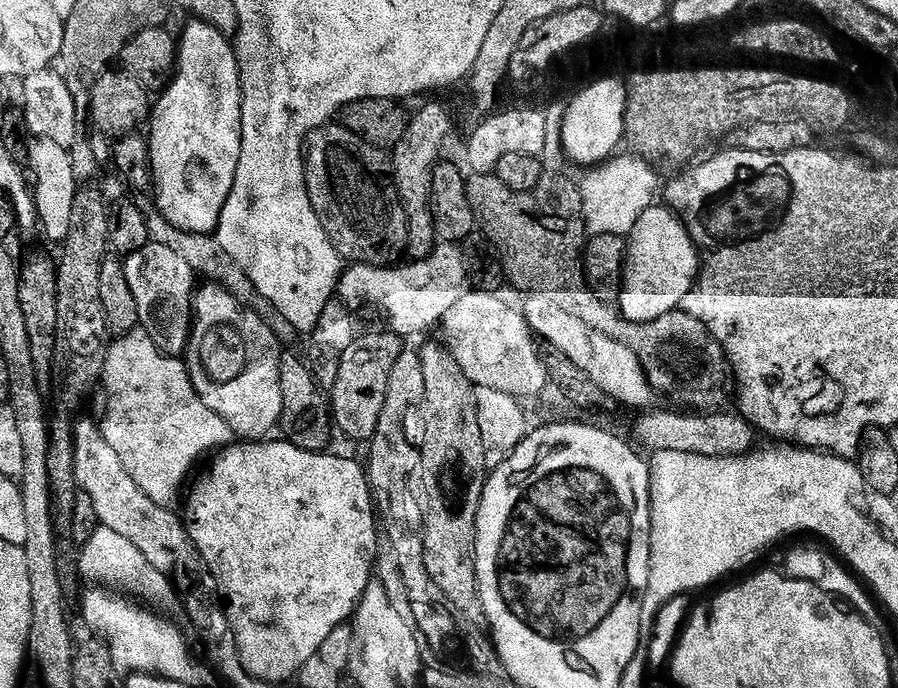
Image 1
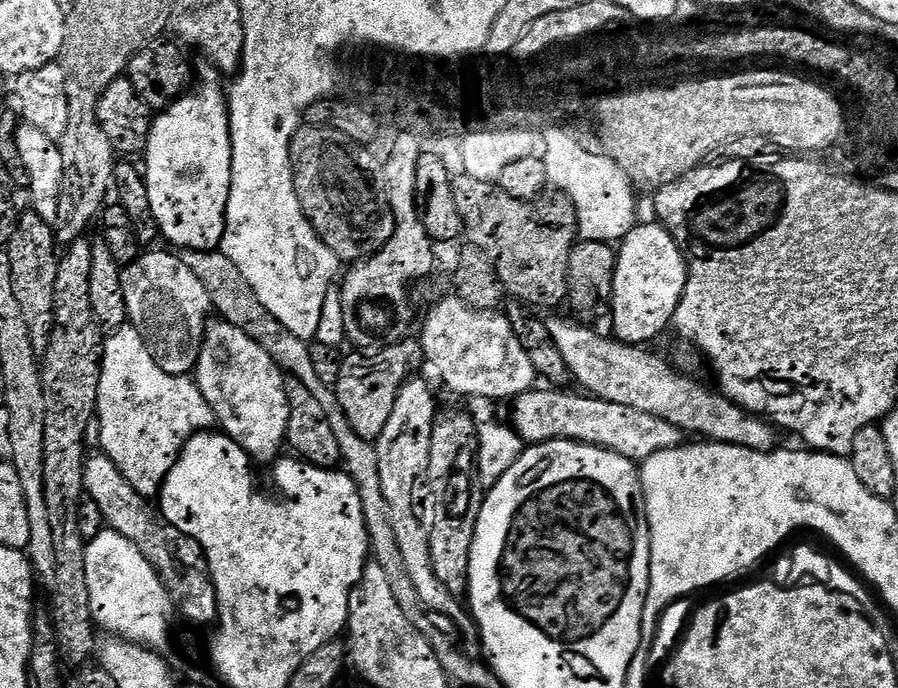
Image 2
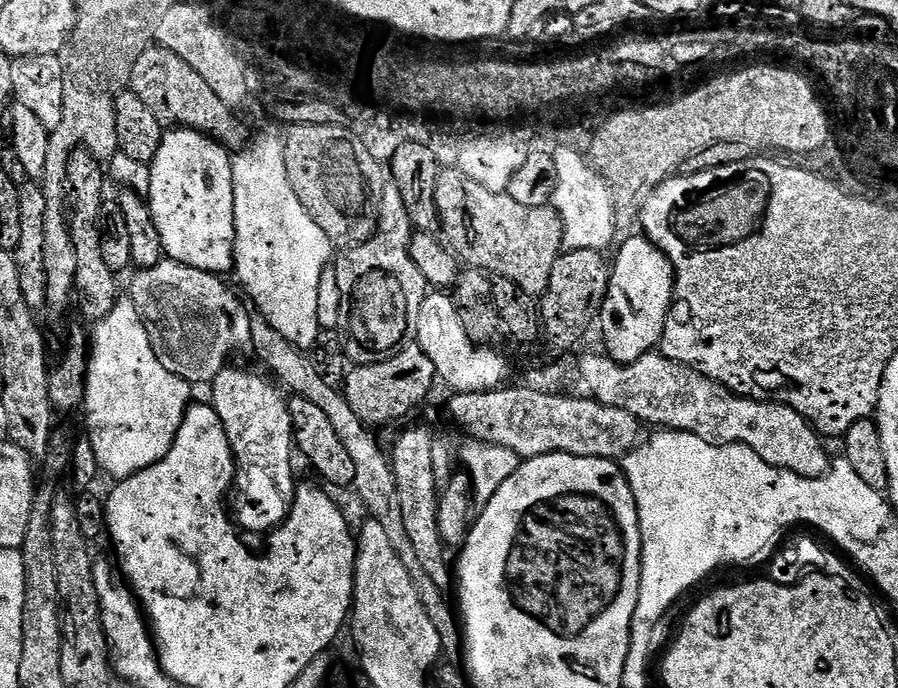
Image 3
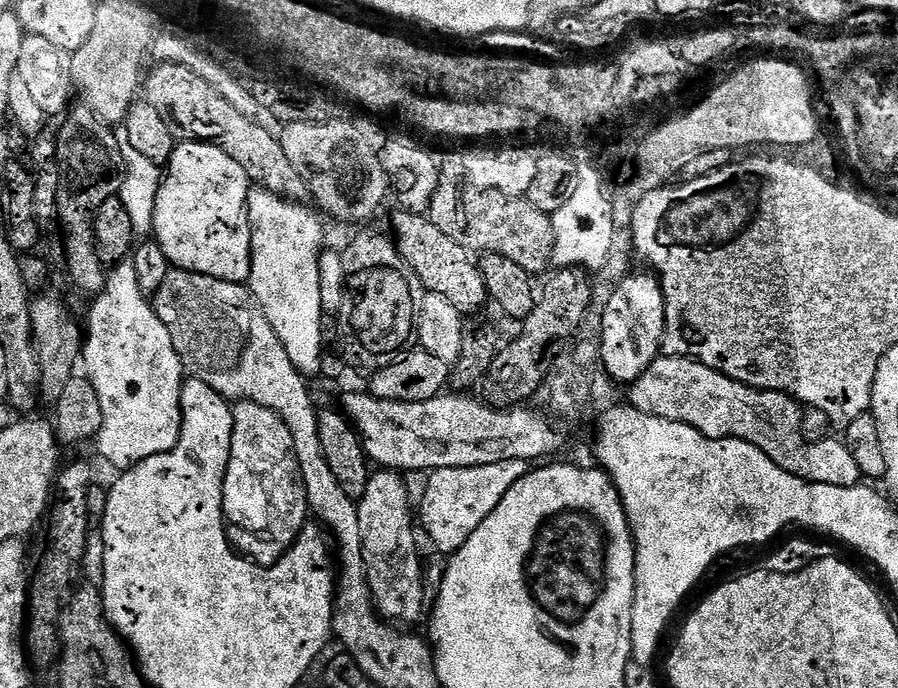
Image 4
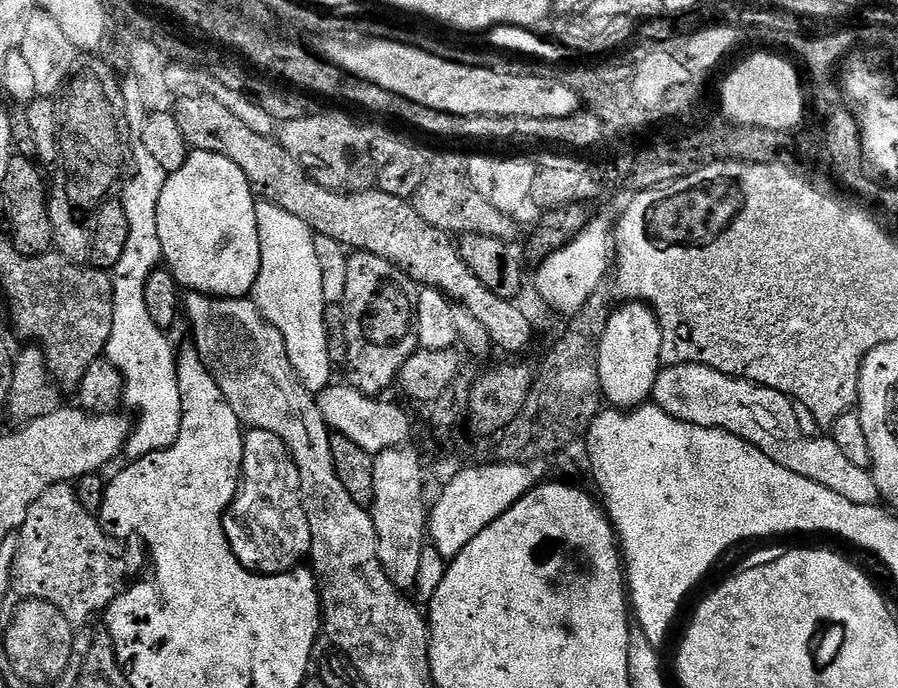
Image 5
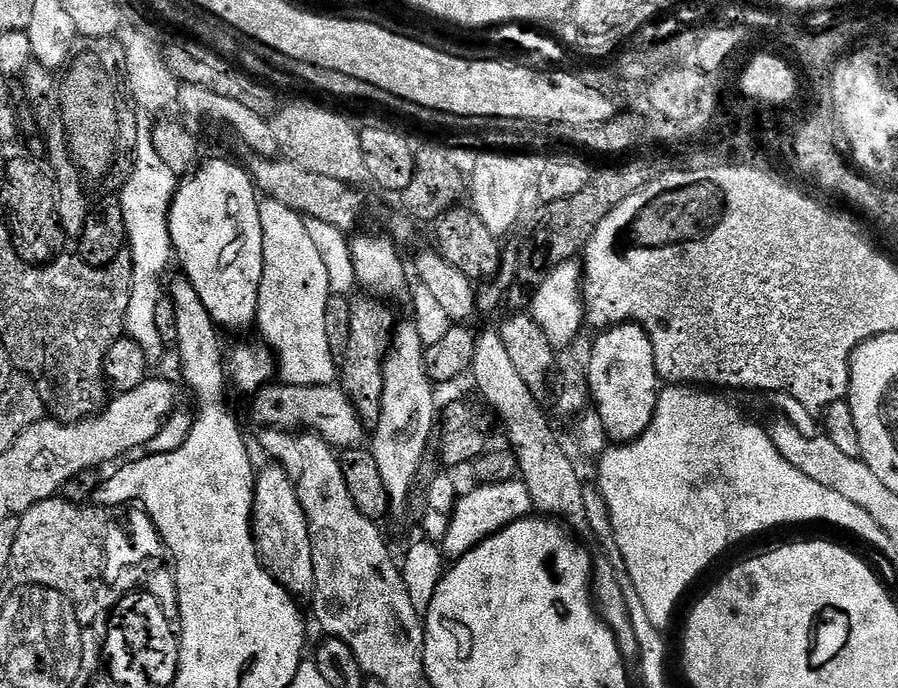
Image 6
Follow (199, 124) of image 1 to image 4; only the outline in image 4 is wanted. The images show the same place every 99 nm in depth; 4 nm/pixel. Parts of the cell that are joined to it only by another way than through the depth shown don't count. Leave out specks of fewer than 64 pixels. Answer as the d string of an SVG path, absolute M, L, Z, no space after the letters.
M180 142L168 159L156 195L152 232L162 246L169 265L185 272L206 274L226 282L242 284L252 269L252 227L248 217L250 181L246 170L218 146L203 142Z

